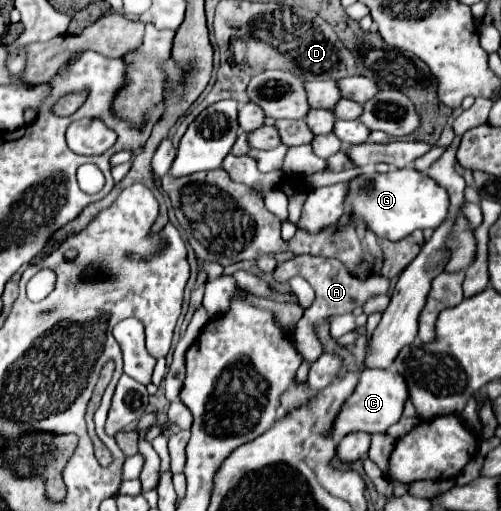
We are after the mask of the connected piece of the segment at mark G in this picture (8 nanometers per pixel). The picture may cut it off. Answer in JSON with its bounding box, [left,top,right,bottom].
[348,167,448,241]

